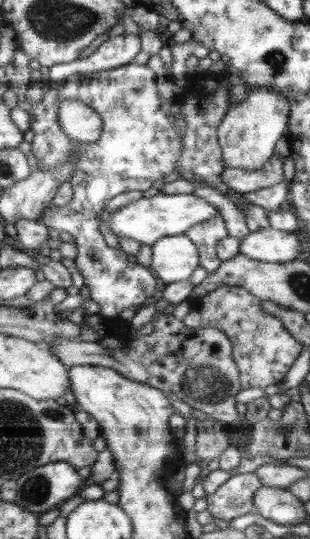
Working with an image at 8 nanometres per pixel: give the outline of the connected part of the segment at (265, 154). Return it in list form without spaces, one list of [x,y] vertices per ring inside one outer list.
[[[226,65],[220,73],[218,79],[225,82],[226,94],[228,94],[228,112],[220,121],[217,129],[217,142],[221,147],[222,159],[225,167],[240,168],[244,170],[262,170],[262,166],[274,157],[274,149],[277,141],[287,132],[288,120],[290,118],[290,103],[284,95],[280,95],[274,90],[252,90],[247,98],[238,104],[233,104],[230,96],[230,85],[234,82],[228,82],[229,67]]]

